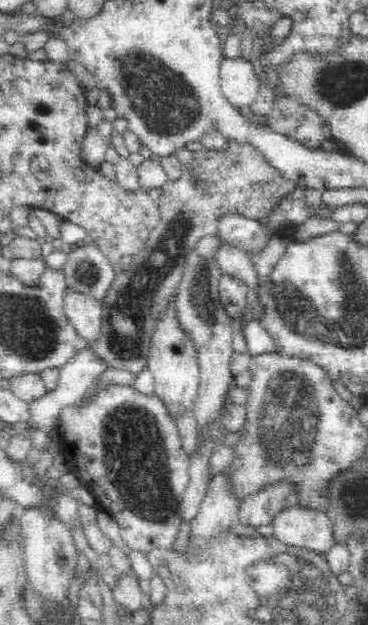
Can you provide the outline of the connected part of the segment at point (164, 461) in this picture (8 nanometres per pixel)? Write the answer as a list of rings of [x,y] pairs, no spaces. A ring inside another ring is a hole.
[[[96,377],[96,379],[92,381],[93,383],[87,387],[87,391],[83,393],[82,396],[79,396],[71,403],[63,404],[59,408],[53,430],[56,441],[61,441],[61,447],[63,447],[63,451],[61,451],[60,454],[65,457],[69,471],[76,474],[81,485],[87,488],[92,494],[94,499],[93,505],[97,509],[109,513],[111,519],[117,522],[119,526],[119,537],[121,537],[121,541],[125,543],[125,547],[127,547],[129,551],[139,551],[139,553],[147,555],[151,550],[161,548],[171,549],[180,531],[183,495],[185,494],[187,485],[191,483],[191,476],[189,476],[191,453],[183,448],[183,440],[181,436],[179,436],[176,417],[173,415],[173,412],[171,412],[171,408],[167,406],[167,402],[157,394],[151,393],[145,395],[140,393],[135,386],[129,387],[129,385],[119,385],[119,383],[114,382],[103,385],[98,378],[99,377]]]

